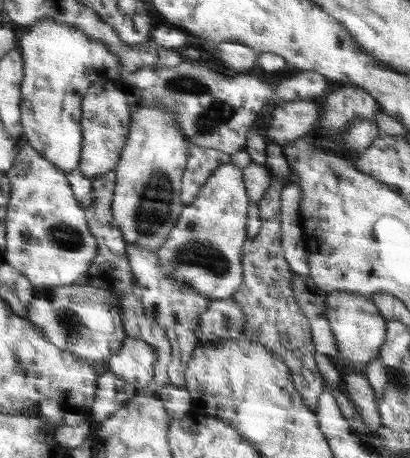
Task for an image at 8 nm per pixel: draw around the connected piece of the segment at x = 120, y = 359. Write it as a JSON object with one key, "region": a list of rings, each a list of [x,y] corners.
{"region":[[[126,337],[118,353],[108,358],[109,371],[121,377],[123,381],[133,383],[144,390],[153,382],[155,360],[157,360],[155,347],[139,337]]]}

